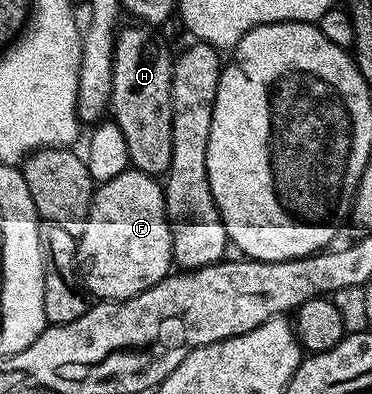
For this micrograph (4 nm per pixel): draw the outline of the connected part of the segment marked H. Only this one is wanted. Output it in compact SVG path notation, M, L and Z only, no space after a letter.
M131 22L131 25L120 27L115 34L115 53L113 62L113 82L111 83L110 119L125 134L125 146L130 167L139 172L159 178L169 170L173 158L173 110L171 109L171 65L173 52L158 36L154 27L142 22Z

